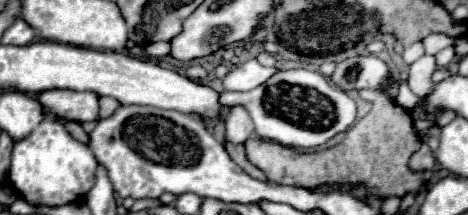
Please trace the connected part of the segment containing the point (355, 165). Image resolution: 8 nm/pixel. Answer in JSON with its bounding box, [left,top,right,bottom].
[245,90,423,196]

